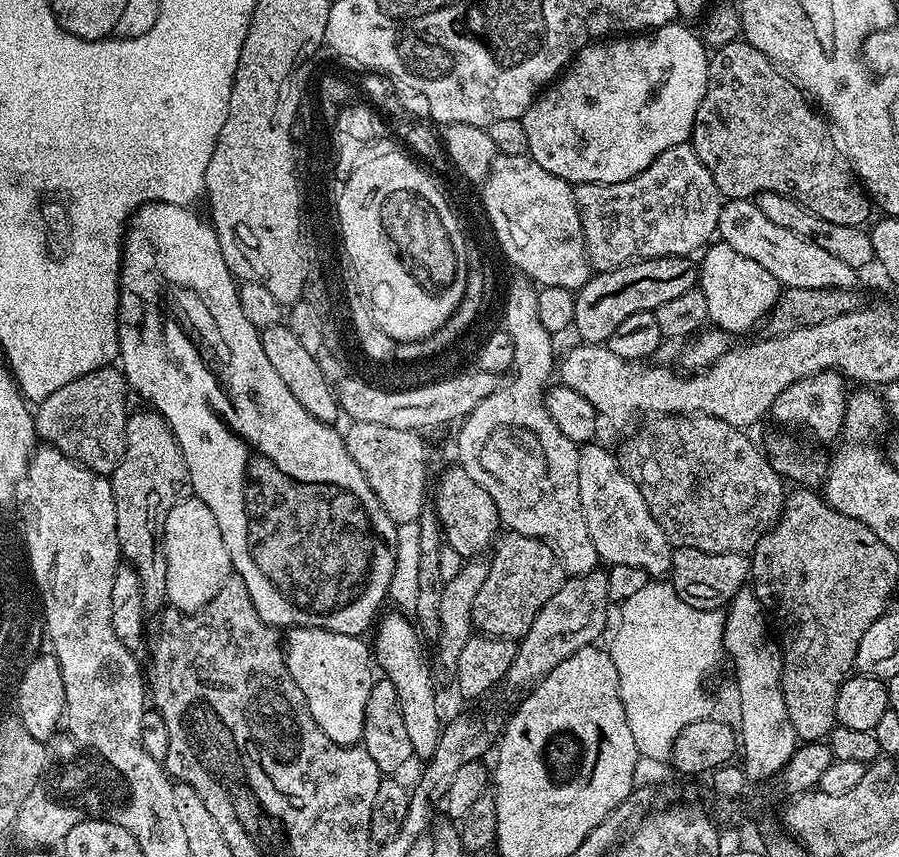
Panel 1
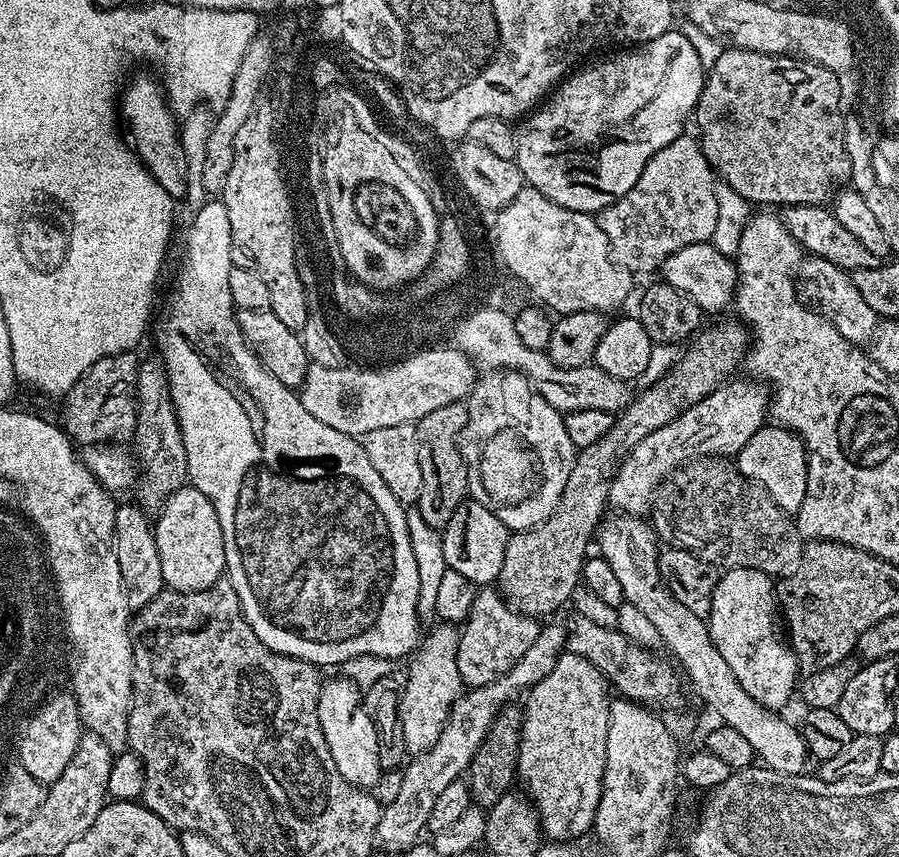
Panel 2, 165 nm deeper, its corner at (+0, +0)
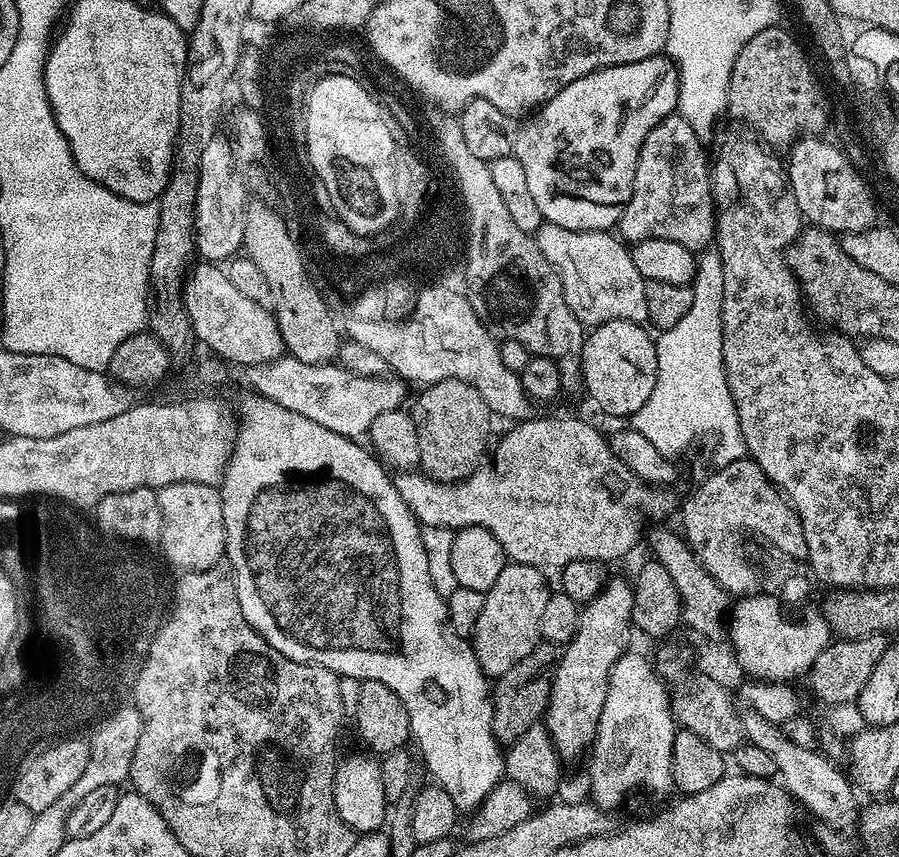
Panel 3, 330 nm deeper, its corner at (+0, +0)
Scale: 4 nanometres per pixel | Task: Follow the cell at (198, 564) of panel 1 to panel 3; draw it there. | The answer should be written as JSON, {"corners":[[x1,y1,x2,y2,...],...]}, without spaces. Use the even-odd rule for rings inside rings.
{"corners":[[174,482,159,489,156,497,162,510,162,534,158,544,164,547,164,556,173,569,201,572,225,559,226,526,219,487,202,482]]}

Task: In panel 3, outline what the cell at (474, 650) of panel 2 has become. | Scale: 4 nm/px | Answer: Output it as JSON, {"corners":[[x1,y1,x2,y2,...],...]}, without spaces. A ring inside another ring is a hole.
{"corners":[[508,562,502,574,498,574,494,586,484,593,482,614,478,614,478,626,474,626,470,643,485,676,495,678,506,674,506,670,518,666,518,662,522,662,522,658,526,658,526,654,541,643,539,623,550,595,544,576,541,569,529,564]]}

